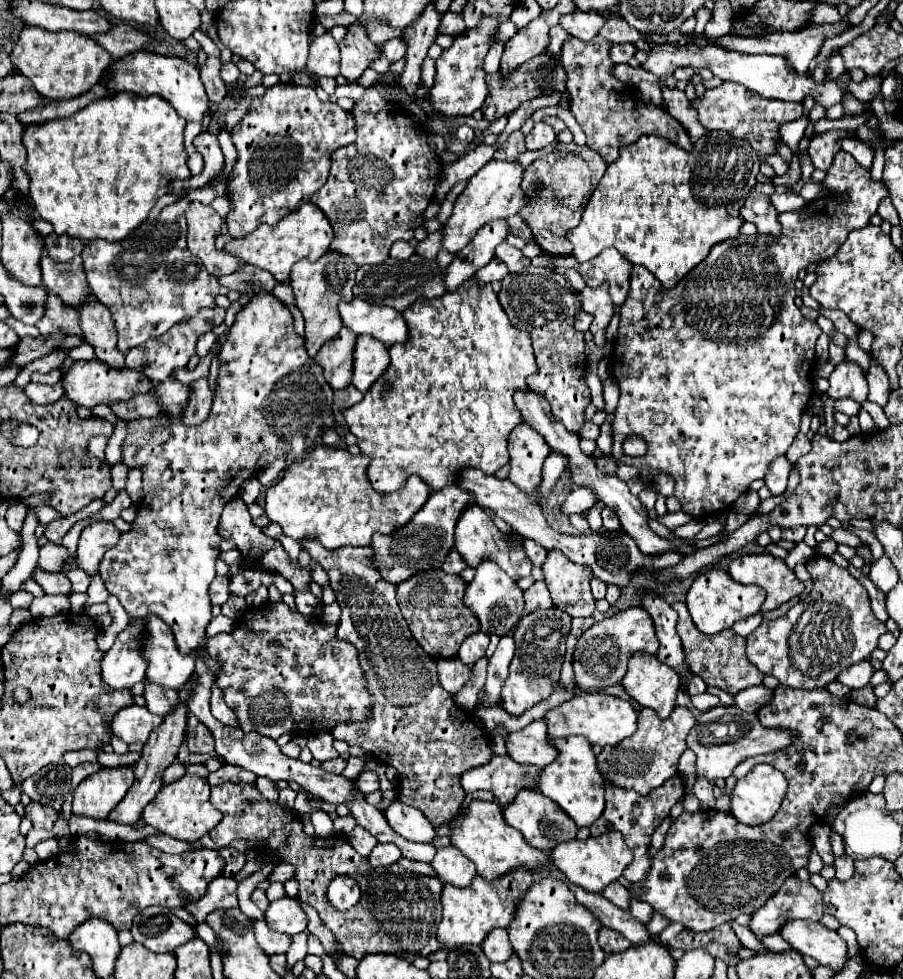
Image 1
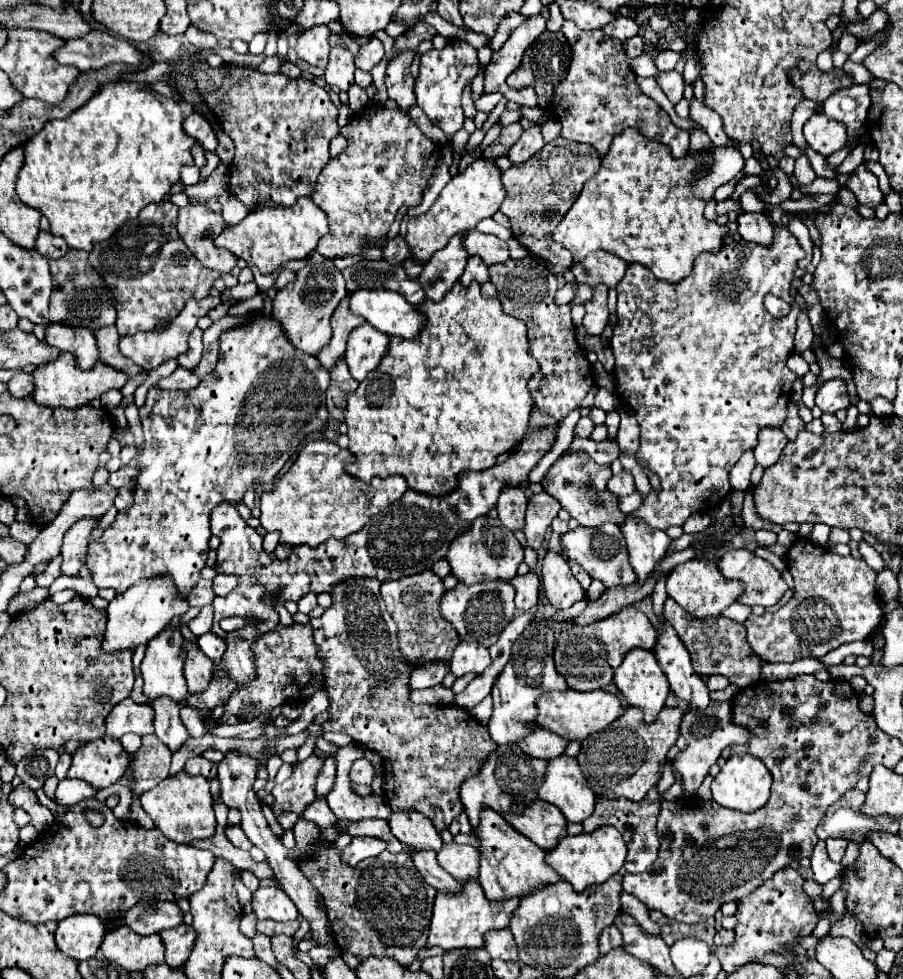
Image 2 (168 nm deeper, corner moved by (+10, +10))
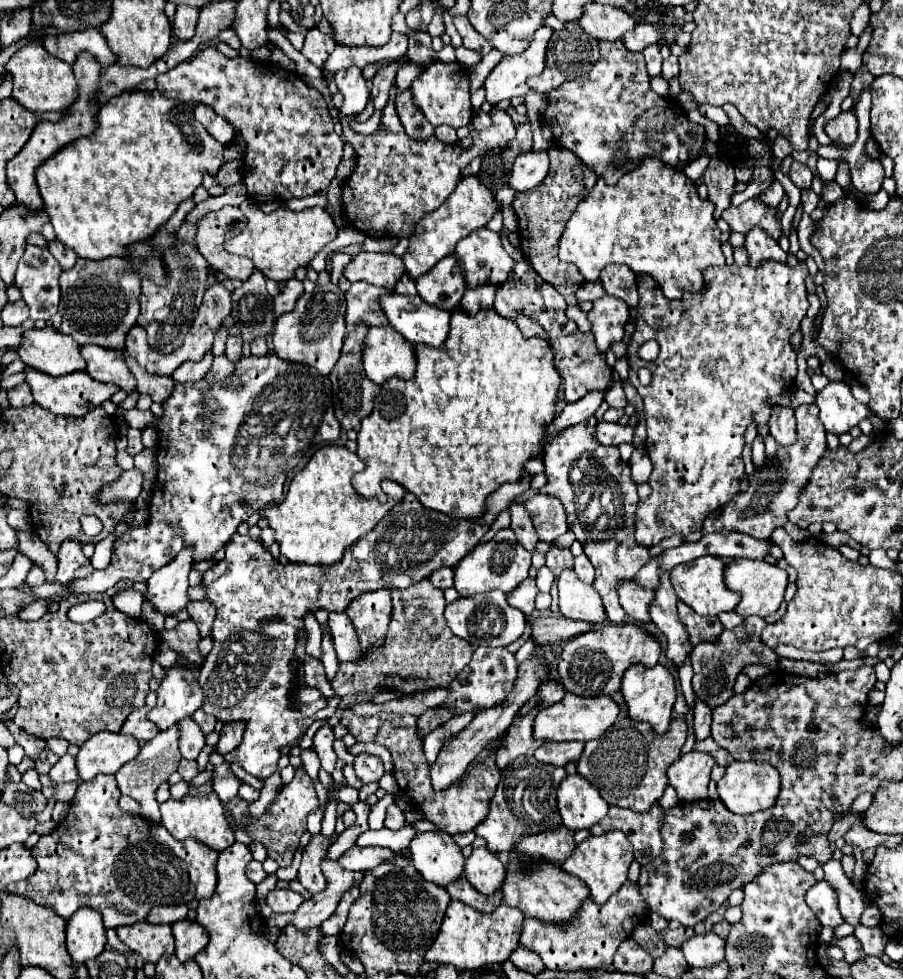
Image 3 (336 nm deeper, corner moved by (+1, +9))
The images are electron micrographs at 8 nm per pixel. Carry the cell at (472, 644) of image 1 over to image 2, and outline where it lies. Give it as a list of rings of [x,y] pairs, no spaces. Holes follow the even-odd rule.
[[[461,641],[455,647],[449,665],[451,665],[451,673],[455,677],[461,677],[465,673],[477,673],[479,675],[489,665],[489,651],[487,651],[487,647],[483,647],[479,643]]]

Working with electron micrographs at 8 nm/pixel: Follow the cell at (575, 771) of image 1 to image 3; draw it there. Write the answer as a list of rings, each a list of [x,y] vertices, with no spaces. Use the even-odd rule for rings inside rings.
[[[574,774],[566,776],[558,788],[558,810],[566,828],[580,830],[602,820],[608,812],[608,804],[588,780]]]

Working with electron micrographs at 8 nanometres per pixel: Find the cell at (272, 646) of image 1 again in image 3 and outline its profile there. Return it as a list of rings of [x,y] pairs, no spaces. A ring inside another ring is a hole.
[[[228,724],[220,732],[220,742],[216,744],[216,752],[224,756],[232,752],[240,742],[242,742],[242,724]]]

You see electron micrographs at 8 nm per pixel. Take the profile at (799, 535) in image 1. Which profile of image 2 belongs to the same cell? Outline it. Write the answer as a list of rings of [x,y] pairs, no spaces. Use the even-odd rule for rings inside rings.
[[[747,489],[745,491],[745,501],[743,501],[743,511],[741,511],[741,517],[745,521],[746,527],[753,528],[755,531],[762,529],[771,530],[775,533],[779,533],[782,530],[782,526],[778,524],[770,524],[765,521],[761,521],[755,513],[755,505],[753,505],[753,495],[751,491]]]

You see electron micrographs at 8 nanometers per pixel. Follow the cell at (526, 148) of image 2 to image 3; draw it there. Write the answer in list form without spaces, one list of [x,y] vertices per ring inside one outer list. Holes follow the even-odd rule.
[[[528,152],[526,156],[518,156],[512,168],[510,188],[516,192],[528,192],[536,188],[548,176],[548,154],[546,152]]]

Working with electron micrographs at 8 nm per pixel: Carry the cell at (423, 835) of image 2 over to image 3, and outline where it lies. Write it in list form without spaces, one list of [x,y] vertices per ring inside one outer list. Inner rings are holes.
[[[442,830],[418,834],[410,844],[410,852],[412,866],[424,880],[436,886],[446,888],[448,884],[464,878],[464,856],[460,846]]]

